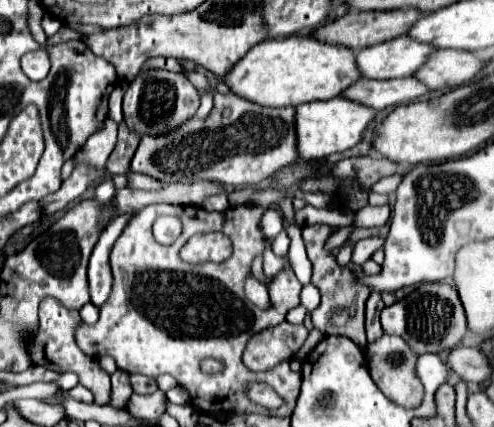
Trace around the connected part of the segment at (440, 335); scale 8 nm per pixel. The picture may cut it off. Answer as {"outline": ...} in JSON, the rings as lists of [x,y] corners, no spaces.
{"outline":[[[425,282],[403,300],[395,302],[393,306],[383,308],[381,326],[385,334],[401,336],[417,356],[443,354],[459,346],[461,338],[467,332],[467,318],[465,318],[465,308],[459,300],[459,294],[455,292],[451,284]]]}

